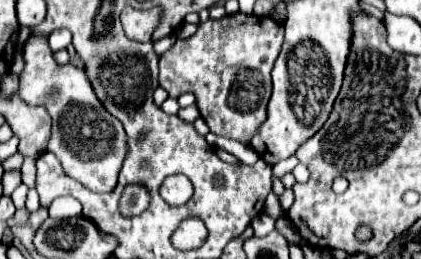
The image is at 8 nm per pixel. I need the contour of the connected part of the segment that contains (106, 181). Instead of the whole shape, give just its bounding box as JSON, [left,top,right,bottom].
[19,36,125,194]

